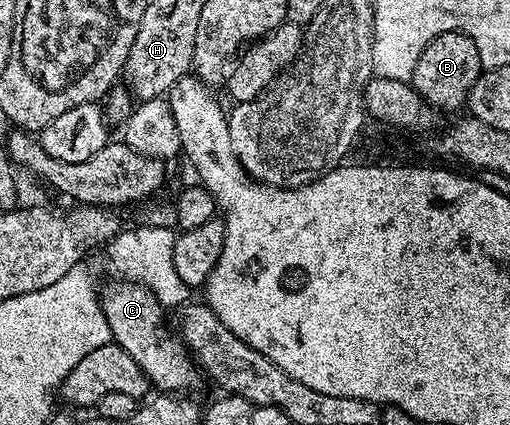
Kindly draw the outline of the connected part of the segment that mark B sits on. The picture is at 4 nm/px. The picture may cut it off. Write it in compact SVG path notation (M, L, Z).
M447 31L427 47L423 47L423 55L419 55L419 63L415 63L415 71L411 78L413 90L438 111L457 109L469 100L469 89L482 75L479 47L465 33Z

